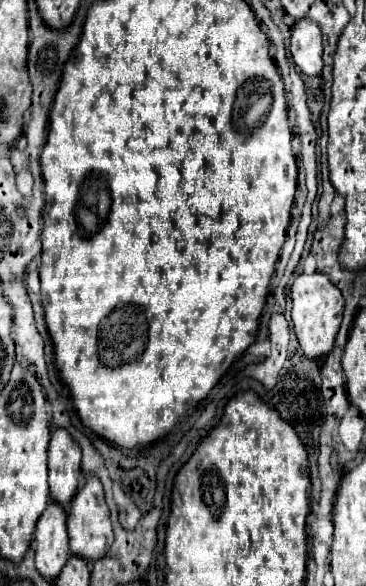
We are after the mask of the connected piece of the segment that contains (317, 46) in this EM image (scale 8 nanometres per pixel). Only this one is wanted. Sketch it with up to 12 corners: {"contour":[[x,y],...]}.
{"contour":[[304,16],[290,52],[306,76],[322,72],[322,32]]}

